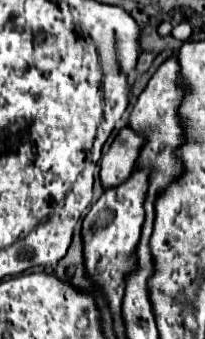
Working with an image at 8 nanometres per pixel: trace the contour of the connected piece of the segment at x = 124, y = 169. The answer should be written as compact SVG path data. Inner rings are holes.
M123 128L113 144L109 146L107 154L101 158L99 180L103 188L113 188L125 182L129 174L133 174L133 166L137 160L137 152L141 150L143 138L135 134L131 128Z

